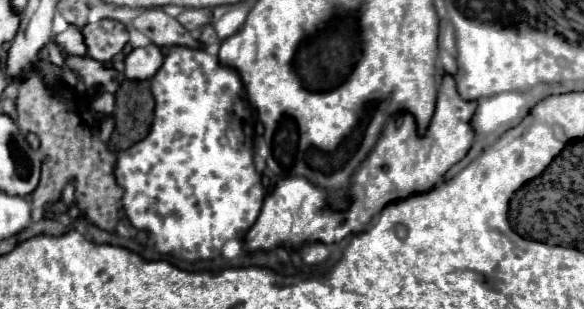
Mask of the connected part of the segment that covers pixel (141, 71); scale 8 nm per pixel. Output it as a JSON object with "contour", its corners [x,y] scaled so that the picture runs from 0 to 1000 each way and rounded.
{"contour":[[[255,142],[248,155],[231,155],[214,188],[214,246],[221,259],[255,259],[276,214],[279,175],[269,149]]]}

